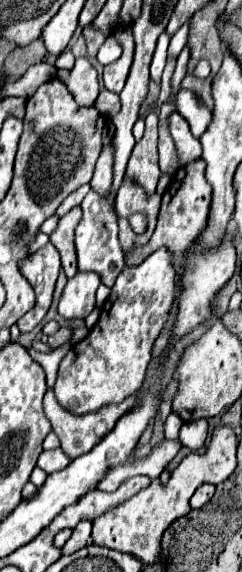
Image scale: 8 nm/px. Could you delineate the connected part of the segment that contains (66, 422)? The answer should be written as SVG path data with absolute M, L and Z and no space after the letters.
M50 388L50 390L46 392L46 396L44 396L44 414L46 414L46 418L48 418L50 424L52 424L52 432L60 438L60 448L66 452L66 456L70 456L70 458L74 460L74 458L78 458L78 456L82 456L82 454L88 454L88 452L114 428L116 420L118 420L126 410L132 408L132 404L136 404L136 394L128 396L122 404L110 404L110 406L100 408L100 410L96 410L96 412L90 412L90 414L84 414L84 416L76 416L76 414L68 412L66 408L60 406L60 402L58 402L56 396L54 396L54 388Z

